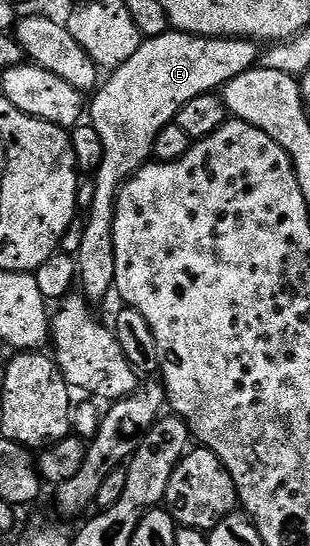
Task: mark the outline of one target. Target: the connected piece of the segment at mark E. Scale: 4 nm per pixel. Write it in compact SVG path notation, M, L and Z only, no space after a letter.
M168 29L161 37L144 39L143 43L116 71L110 72L102 80L101 86L90 96L89 119L95 126L95 135L103 146L103 156L99 159L99 168L93 172L97 190L93 193L93 205L85 209L87 220L83 223L83 232L79 235L79 255L77 254L77 283L81 294L88 301L103 299L115 289L117 277L117 253L113 253L113 217L115 216L115 199L128 179L140 171L152 158L151 150L157 141L157 133L165 125L175 122L176 113L193 97L210 95L226 87L233 77L251 70L261 59L261 47L250 39L214 39L204 35L190 35L184 31Z

